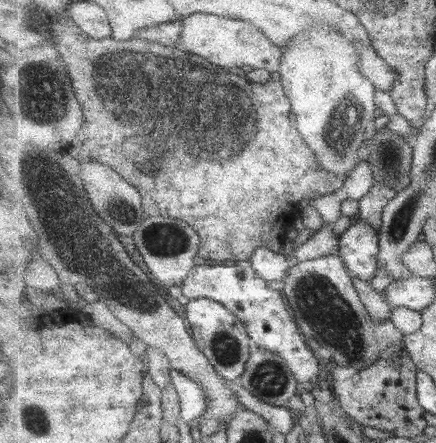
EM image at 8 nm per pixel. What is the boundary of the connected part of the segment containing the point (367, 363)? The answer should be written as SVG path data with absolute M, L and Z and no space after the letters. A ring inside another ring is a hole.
M335 253L315 260L298 262L289 269L283 294L295 312L296 323L304 335L313 336L321 346L335 348L333 360L341 366L352 366L357 372L371 367L381 353L404 342L405 334L391 320L375 322L367 312L346 264Z

